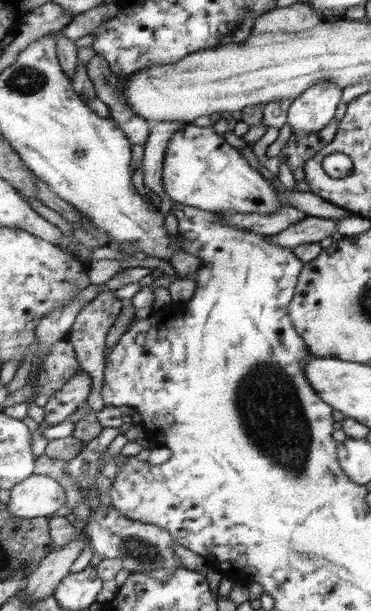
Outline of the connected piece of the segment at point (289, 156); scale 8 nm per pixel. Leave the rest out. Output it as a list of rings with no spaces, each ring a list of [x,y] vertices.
[[[337,119],[329,121],[323,128],[312,133],[292,133],[289,140],[279,153],[279,159],[287,163],[293,172],[302,167],[307,160],[313,158],[322,148],[325,148],[334,138],[338,129]]]

